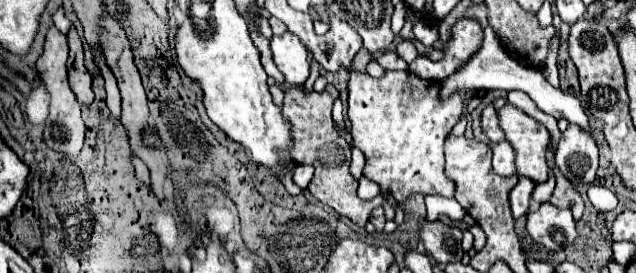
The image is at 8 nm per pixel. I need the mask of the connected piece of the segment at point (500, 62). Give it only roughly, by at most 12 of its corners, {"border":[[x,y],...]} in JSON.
{"border":[[499,45],[481,49],[441,81],[453,93],[523,91],[541,111],[591,131],[581,101],[551,87]]}

